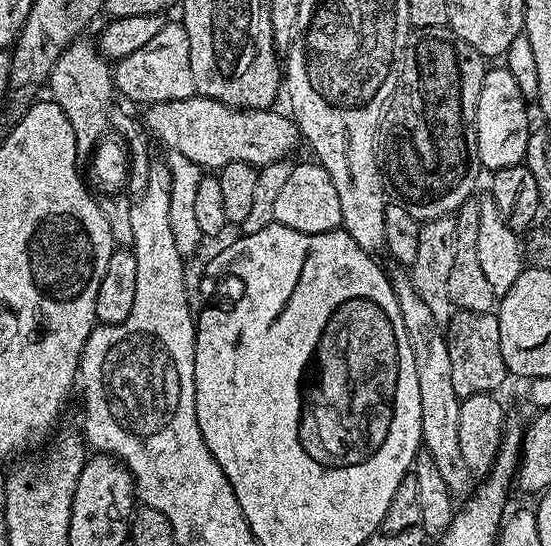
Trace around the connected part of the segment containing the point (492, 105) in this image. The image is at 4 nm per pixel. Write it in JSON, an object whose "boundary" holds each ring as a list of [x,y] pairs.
{"boundary":[[[506,67],[499,72],[487,70],[484,82],[480,82],[480,98],[476,102],[476,138],[478,139],[478,158],[483,169],[490,168],[491,173],[504,170],[504,166],[516,166],[523,163],[528,150],[528,138],[532,131],[530,116],[522,112],[524,101],[520,86],[512,78]]]}

